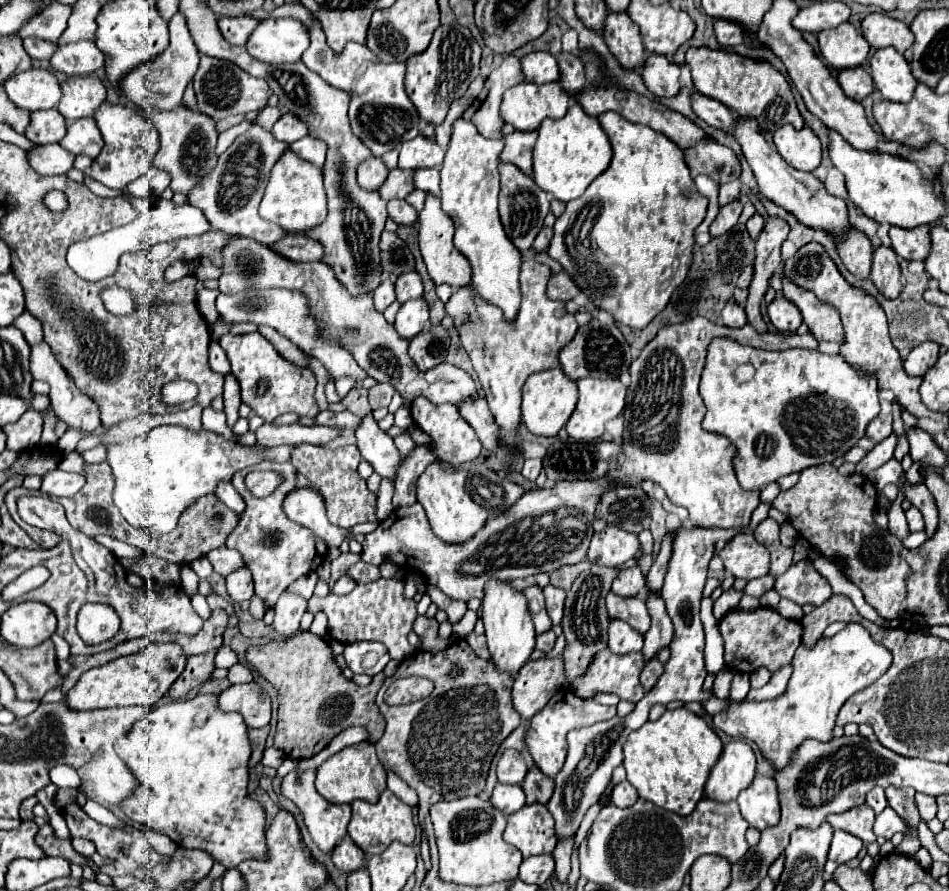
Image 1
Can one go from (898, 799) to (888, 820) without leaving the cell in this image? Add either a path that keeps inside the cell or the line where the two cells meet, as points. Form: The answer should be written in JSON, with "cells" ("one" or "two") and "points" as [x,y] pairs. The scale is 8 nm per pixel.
{"cells":"two","points":[[889,805],[902,818],[905,818],[906,822],[909,822],[909,825],[913,827],[913,829]]}

